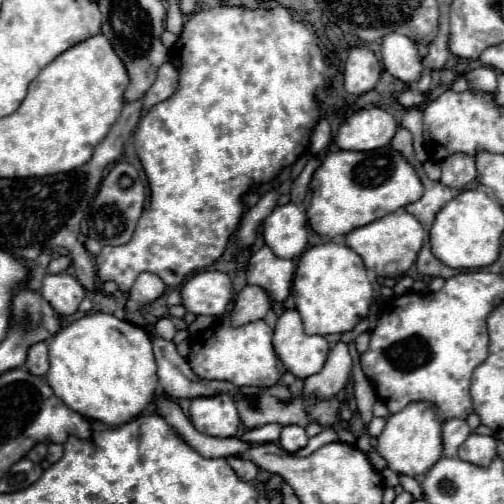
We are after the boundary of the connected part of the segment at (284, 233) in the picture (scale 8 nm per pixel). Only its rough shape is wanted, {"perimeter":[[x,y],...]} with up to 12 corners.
{"perimeter":[[276,206],[262,236],[278,258],[298,258],[308,244],[306,212]]}

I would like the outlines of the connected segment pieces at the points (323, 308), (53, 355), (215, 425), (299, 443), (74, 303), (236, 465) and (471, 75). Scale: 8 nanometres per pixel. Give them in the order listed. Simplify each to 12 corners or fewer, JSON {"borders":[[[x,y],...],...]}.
{"borders":[[[348,246],[308,248],[292,298],[306,334],[344,334],[374,290]],[[94,312],[48,344],[74,412],[120,426],[158,388],[150,336]],[[228,394],[194,398],[192,426],[208,436],[236,436],[238,410]],[[284,426],[280,444],[294,454],[308,444],[302,426]],[[68,272],[46,274],[42,294],[64,316],[86,296]],[[228,458],[232,470],[252,482],[258,468],[242,458]],[[488,66],[464,74],[472,90],[496,92],[496,72]]]}

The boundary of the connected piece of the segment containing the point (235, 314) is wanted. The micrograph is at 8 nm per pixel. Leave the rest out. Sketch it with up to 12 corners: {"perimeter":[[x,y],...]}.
{"perimeter":[[260,286],[236,296],[230,324],[262,320],[272,302]]}

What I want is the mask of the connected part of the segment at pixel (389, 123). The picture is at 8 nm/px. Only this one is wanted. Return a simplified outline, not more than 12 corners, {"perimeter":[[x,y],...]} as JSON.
{"perimeter":[[378,106],[348,116],[334,142],[342,150],[388,146],[398,124]]}

